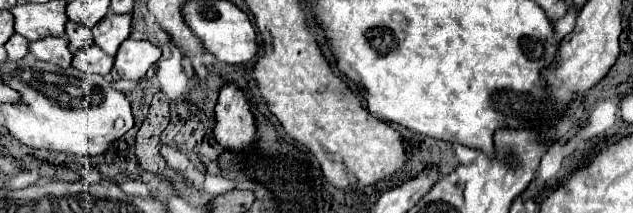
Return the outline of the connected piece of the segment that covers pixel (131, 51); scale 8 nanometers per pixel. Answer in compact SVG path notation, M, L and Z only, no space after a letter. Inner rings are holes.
M125 40L115 56L115 66L111 70L113 80L139 80L145 76L149 66L153 66L161 56L161 48L151 42Z

